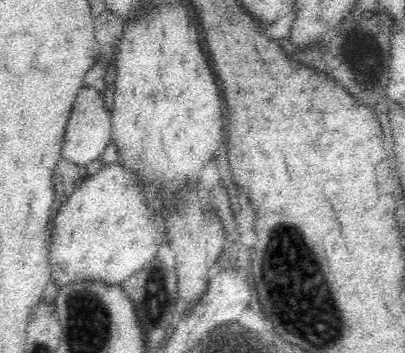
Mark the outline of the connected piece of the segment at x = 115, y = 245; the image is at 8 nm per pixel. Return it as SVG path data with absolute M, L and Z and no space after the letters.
M116 161L88 176L59 206L48 231L48 261L51 281L57 288L81 281L119 285L150 260L165 237L155 208L145 199L137 185L137 175Z

